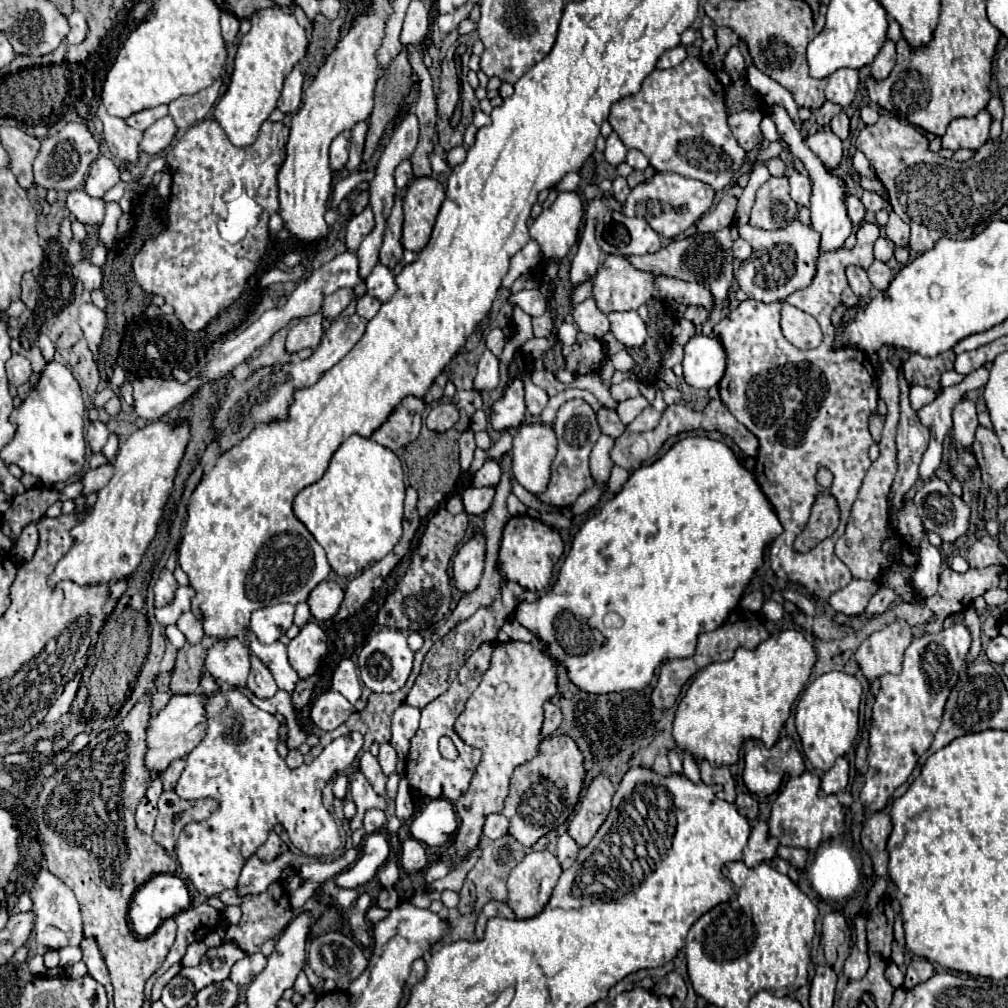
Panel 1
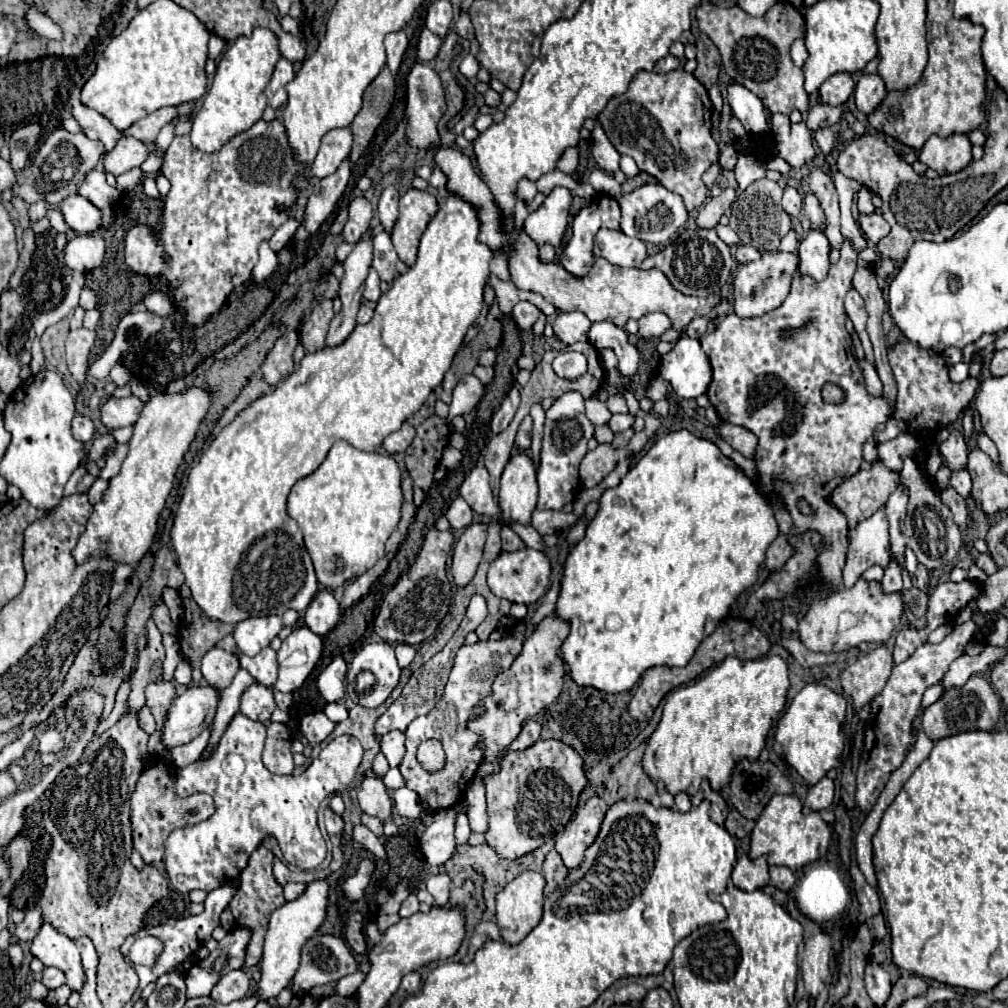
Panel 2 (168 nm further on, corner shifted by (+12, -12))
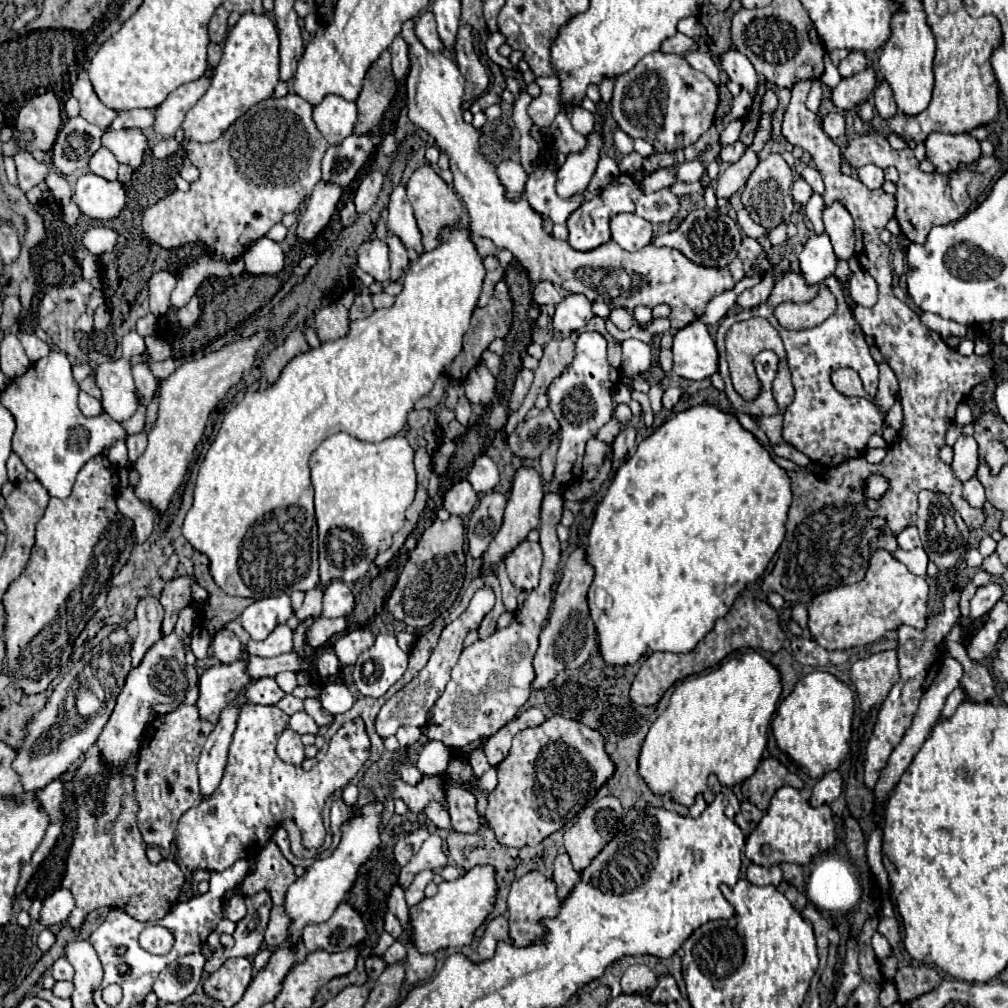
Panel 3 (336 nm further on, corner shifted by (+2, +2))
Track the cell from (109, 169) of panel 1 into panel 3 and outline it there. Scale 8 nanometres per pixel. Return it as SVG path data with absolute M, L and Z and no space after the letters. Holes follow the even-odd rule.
M104 146L98 152L94 152L94 156L90 158L90 172L98 174L106 180L116 180L116 170L118 170L118 160Z

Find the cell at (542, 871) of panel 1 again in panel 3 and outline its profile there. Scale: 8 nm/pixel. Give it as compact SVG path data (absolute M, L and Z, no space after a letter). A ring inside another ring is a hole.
M538 870L524 874L520 880L512 882L508 894L508 914L510 914L510 944L524 948L534 944L546 934L542 924L544 918L554 918L560 912L560 900L556 896L556 886L550 878L542 876Z

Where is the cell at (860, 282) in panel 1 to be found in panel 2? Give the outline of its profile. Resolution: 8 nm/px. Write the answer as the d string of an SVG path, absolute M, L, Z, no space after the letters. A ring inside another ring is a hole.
M852 288L848 294L846 294L846 314L848 318L852 320L858 336L860 336L860 342L864 346L864 352L866 352L866 360L874 364L874 354L872 354L872 344L870 344L870 338L868 338L868 332L866 332L866 322L868 322L868 312L864 308L864 300L862 296Z

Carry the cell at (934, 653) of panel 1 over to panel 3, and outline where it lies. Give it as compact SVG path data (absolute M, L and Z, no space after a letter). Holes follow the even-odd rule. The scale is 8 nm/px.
M990 582L986 586L980 586L974 594L974 598L970 600L970 618L980 618L984 616L1000 598L1002 598L1004 590L998 582Z

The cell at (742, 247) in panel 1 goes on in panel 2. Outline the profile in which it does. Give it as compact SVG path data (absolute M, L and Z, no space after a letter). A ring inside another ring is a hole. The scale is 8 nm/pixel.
M740 246L740 248L734 250L734 258L736 258L736 262L740 262L740 264L752 262L752 260L756 260L758 256L760 256L758 250L752 248L752 246Z

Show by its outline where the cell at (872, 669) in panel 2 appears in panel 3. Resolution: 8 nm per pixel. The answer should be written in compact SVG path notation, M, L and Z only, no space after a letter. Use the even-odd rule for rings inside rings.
M886 650L854 662L850 668L850 680L856 688L862 712L870 712L872 706L880 706L890 688L900 680L896 652Z

